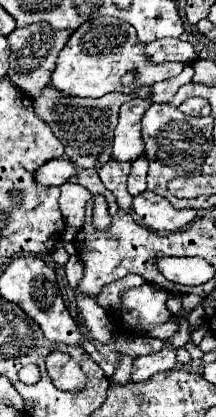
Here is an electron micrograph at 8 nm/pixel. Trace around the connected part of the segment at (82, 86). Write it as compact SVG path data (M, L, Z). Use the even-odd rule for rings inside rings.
M98 16L94 20L84 22L74 34L70 36L68 44L62 48L56 70L52 74L52 86L60 92L66 92L70 96L82 96L82 98L102 98L108 92L114 90L136 90L140 86L152 86L156 82L174 78L182 72L182 62L164 62L164 64L152 64L146 58L144 46L136 38L136 30L112 16ZM126 72L134 72L136 78L130 86L122 86L120 78Z

